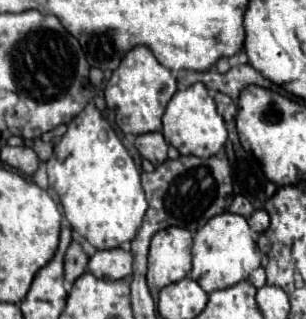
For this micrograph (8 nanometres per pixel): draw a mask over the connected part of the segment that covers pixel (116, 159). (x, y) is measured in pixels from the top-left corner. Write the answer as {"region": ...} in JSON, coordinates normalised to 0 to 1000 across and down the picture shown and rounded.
{"region":[[[304,323],[222,386],[209,423],[219,417],[248,426],[245,455],[219,498],[193,502],[170,489],[147,511],[160,586],[193,611],[239,724],[317,781],[395,774],[395,762],[428,755],[448,737],[480,661],[480,624],[441,505]]]}

